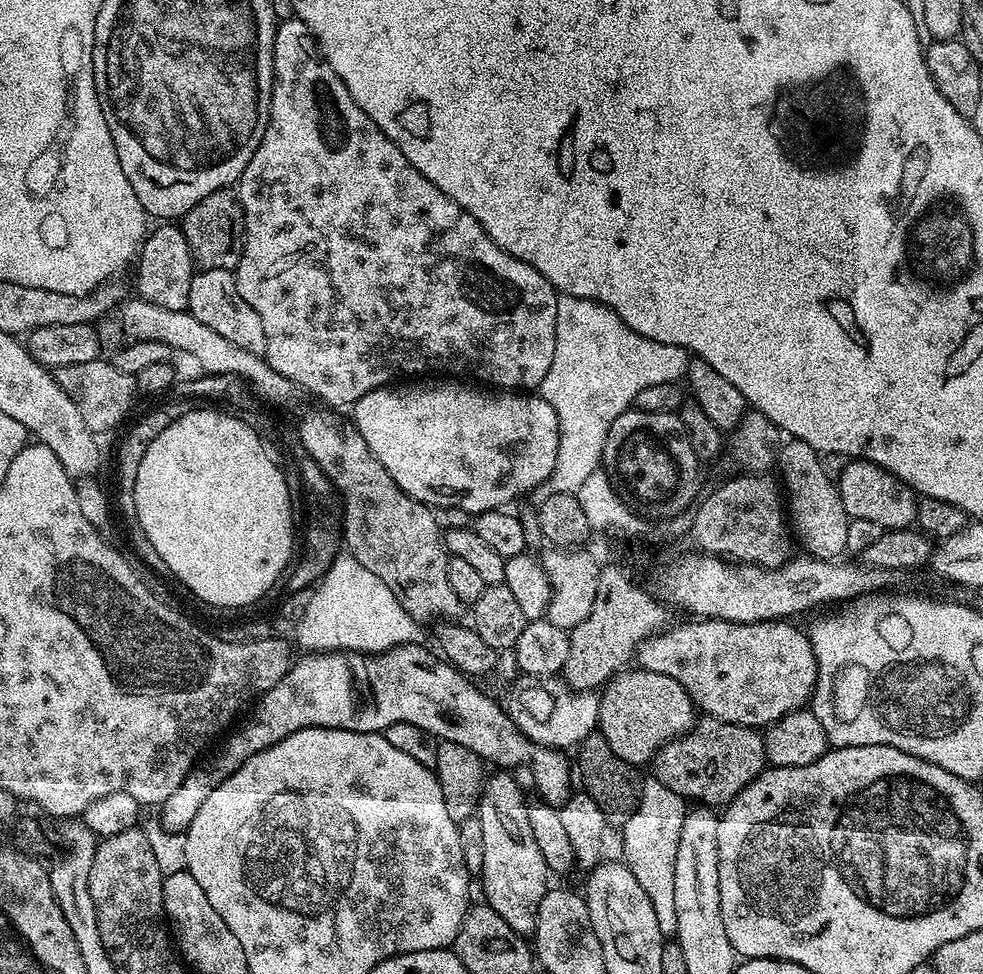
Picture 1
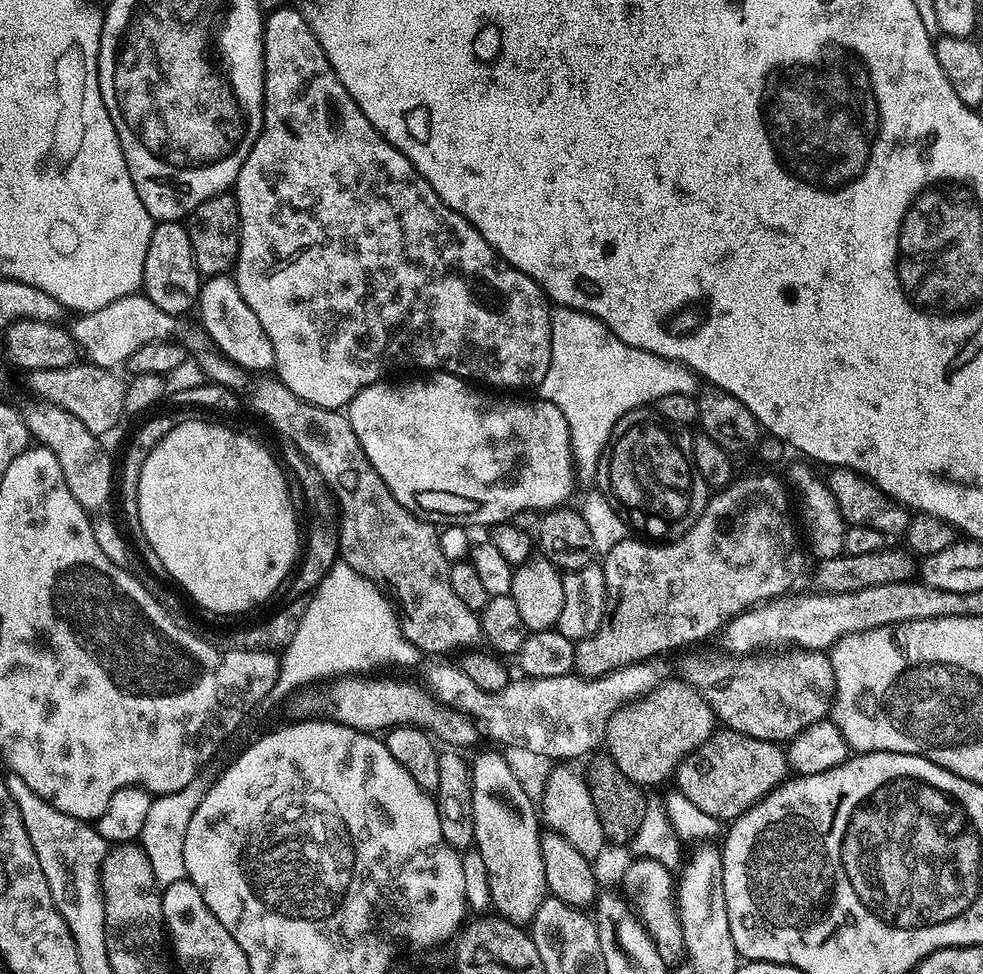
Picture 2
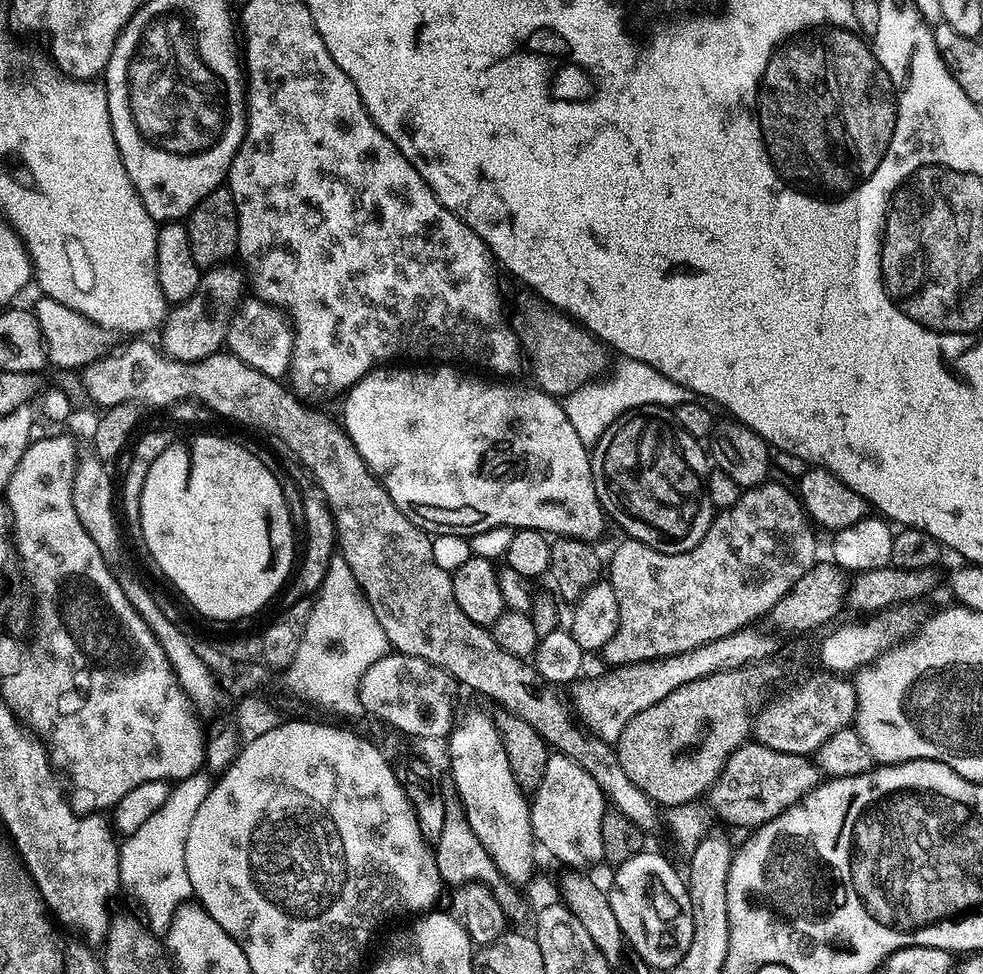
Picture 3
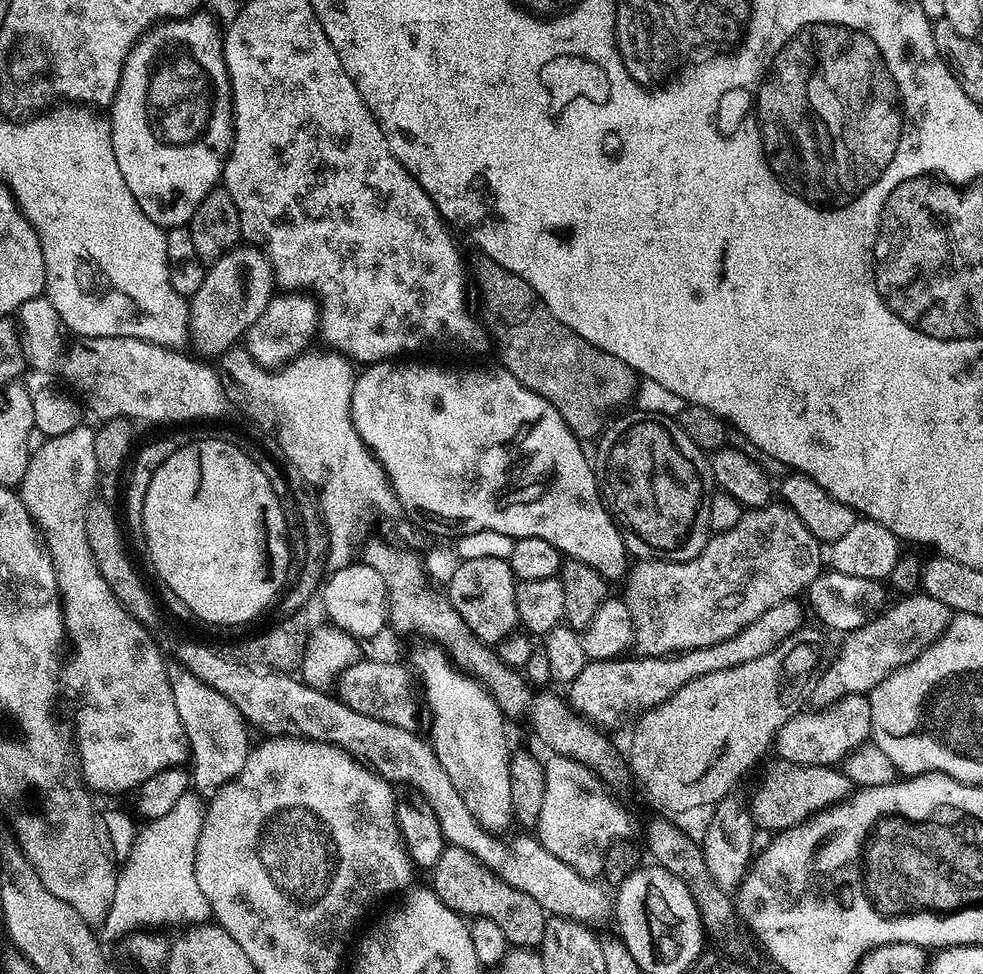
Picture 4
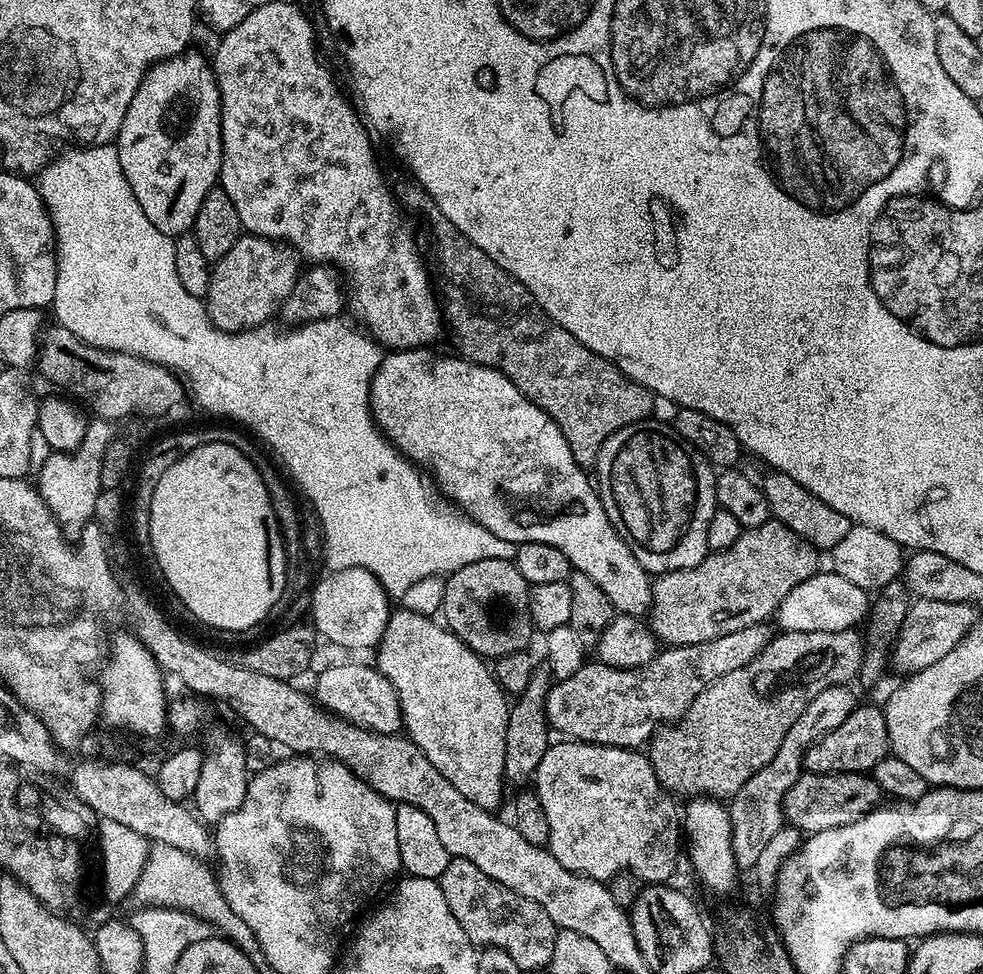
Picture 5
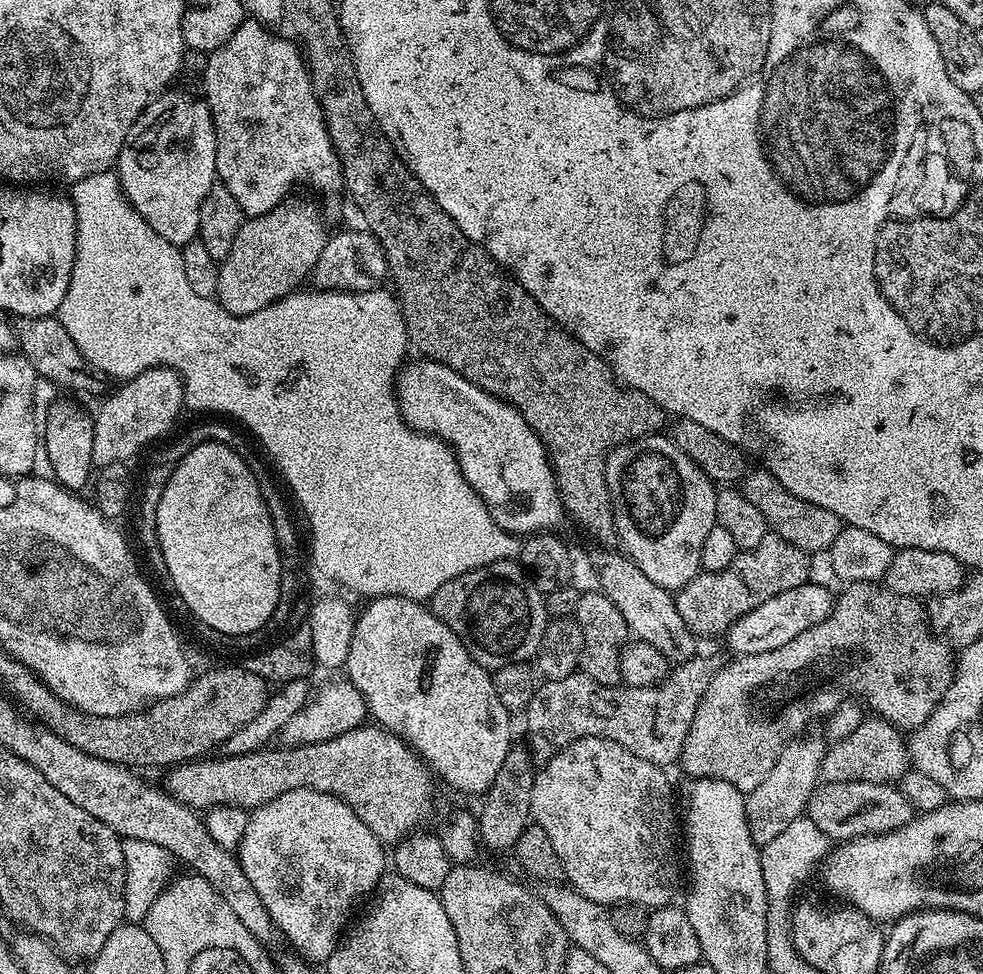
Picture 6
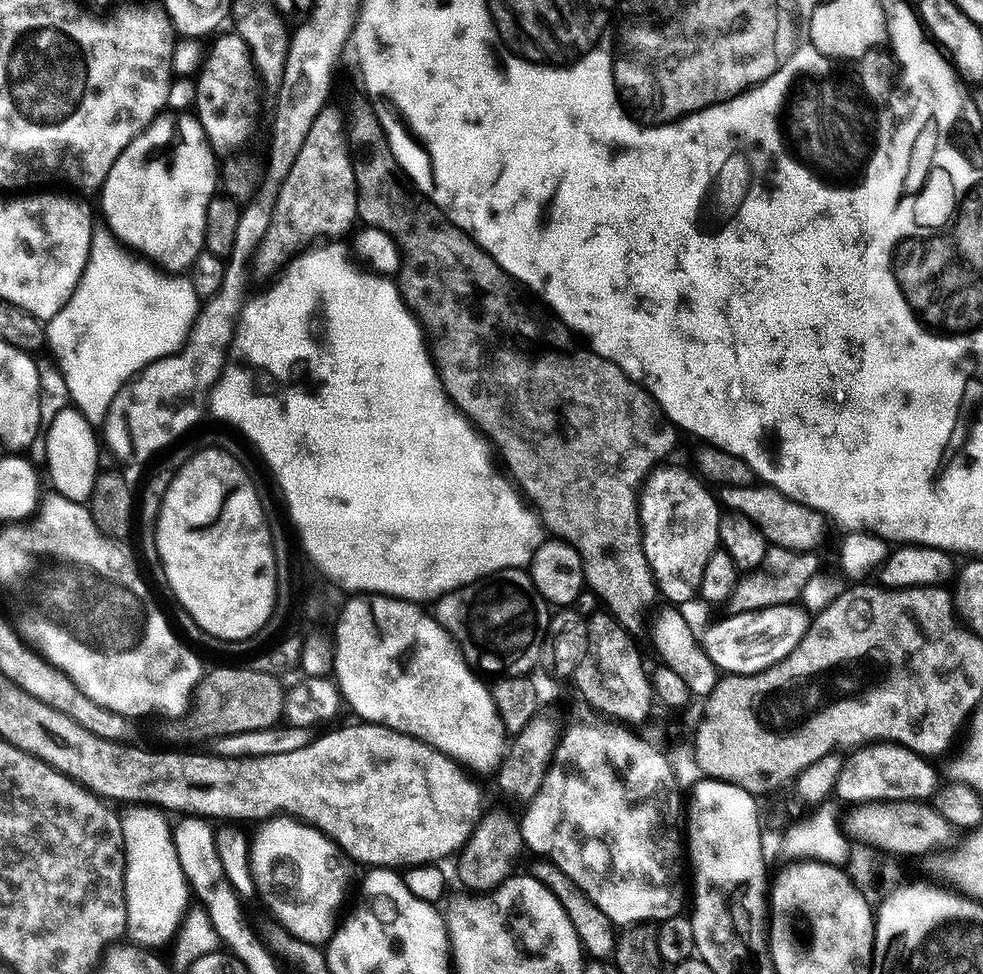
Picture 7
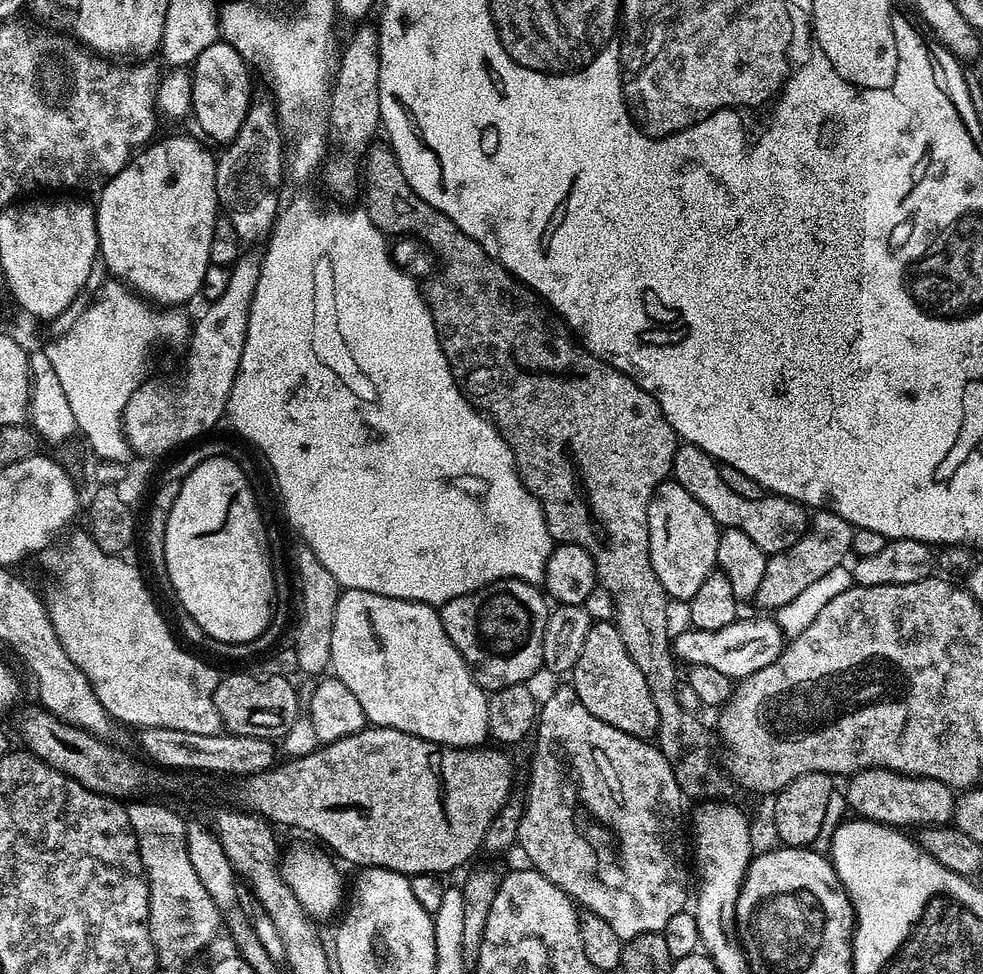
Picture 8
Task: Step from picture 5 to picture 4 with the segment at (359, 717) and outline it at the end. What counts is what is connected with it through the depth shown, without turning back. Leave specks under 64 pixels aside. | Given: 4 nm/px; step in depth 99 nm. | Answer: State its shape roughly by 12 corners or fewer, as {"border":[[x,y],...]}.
{"border":[[365,660],[338,677],[352,710],[415,732],[418,684],[392,660]]}

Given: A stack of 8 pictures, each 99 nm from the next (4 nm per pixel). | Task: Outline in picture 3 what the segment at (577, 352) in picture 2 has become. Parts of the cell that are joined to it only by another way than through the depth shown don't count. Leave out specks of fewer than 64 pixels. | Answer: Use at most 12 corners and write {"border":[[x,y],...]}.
{"border":[[620,358],[601,384],[563,397],[570,426],[595,446],[619,416],[675,410],[689,388]]}

